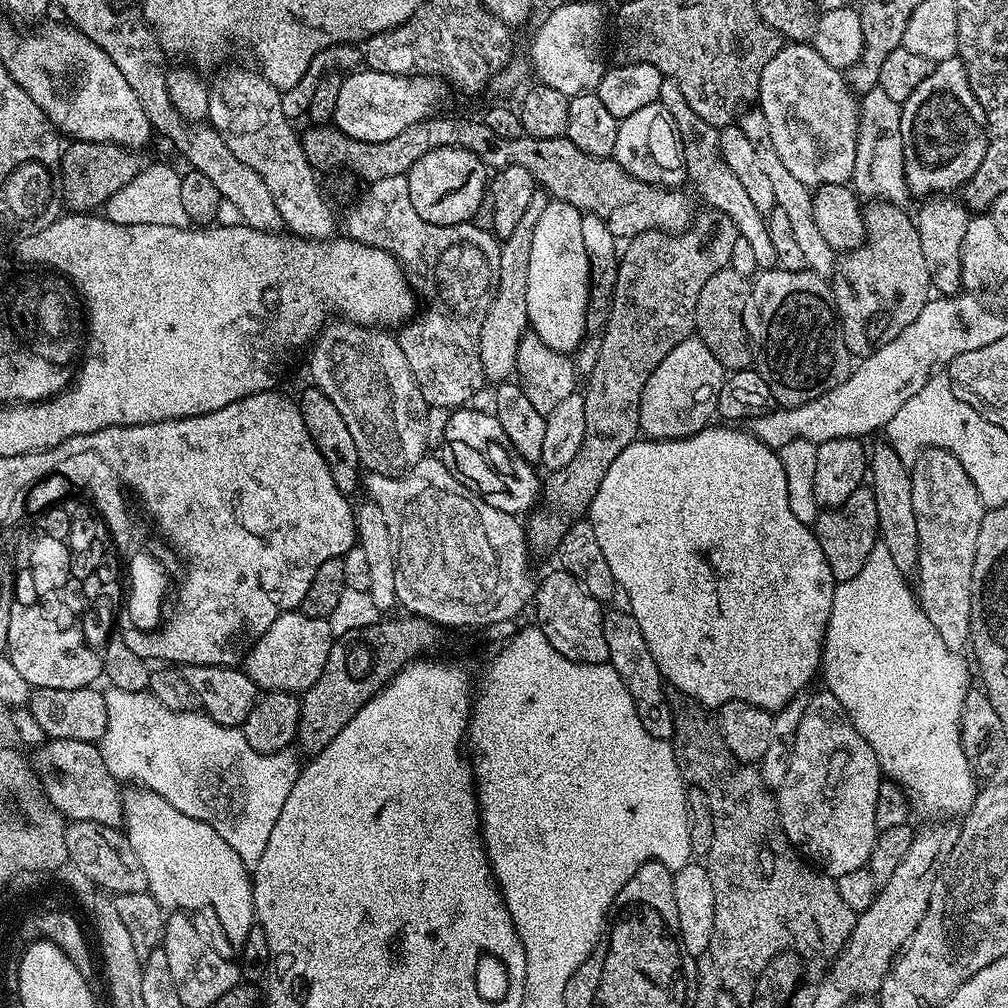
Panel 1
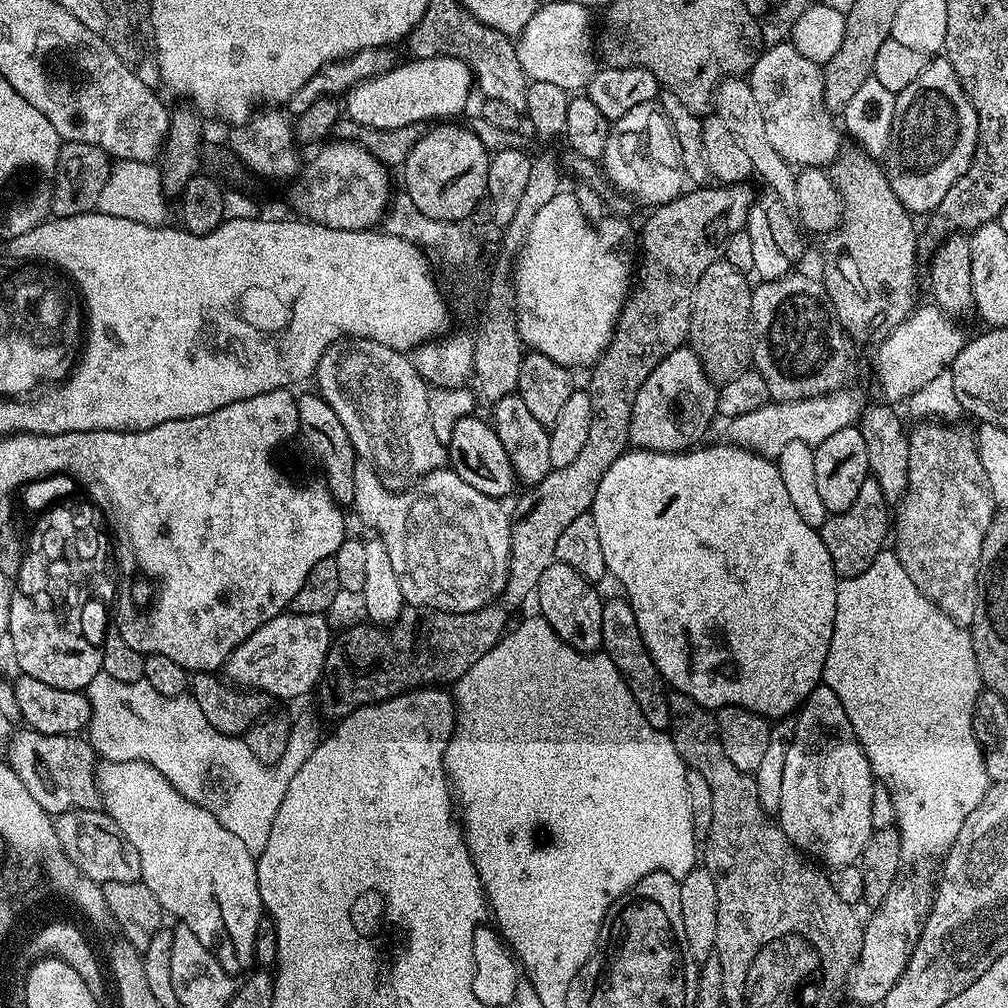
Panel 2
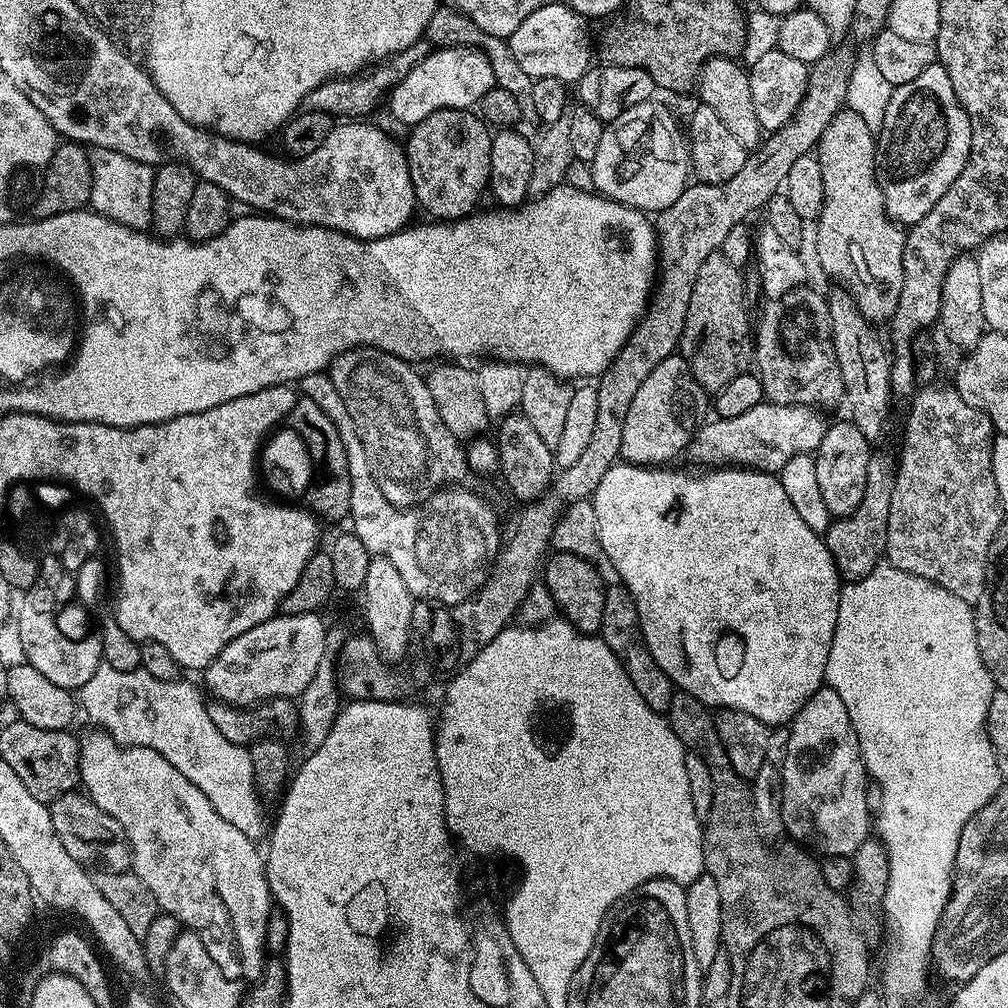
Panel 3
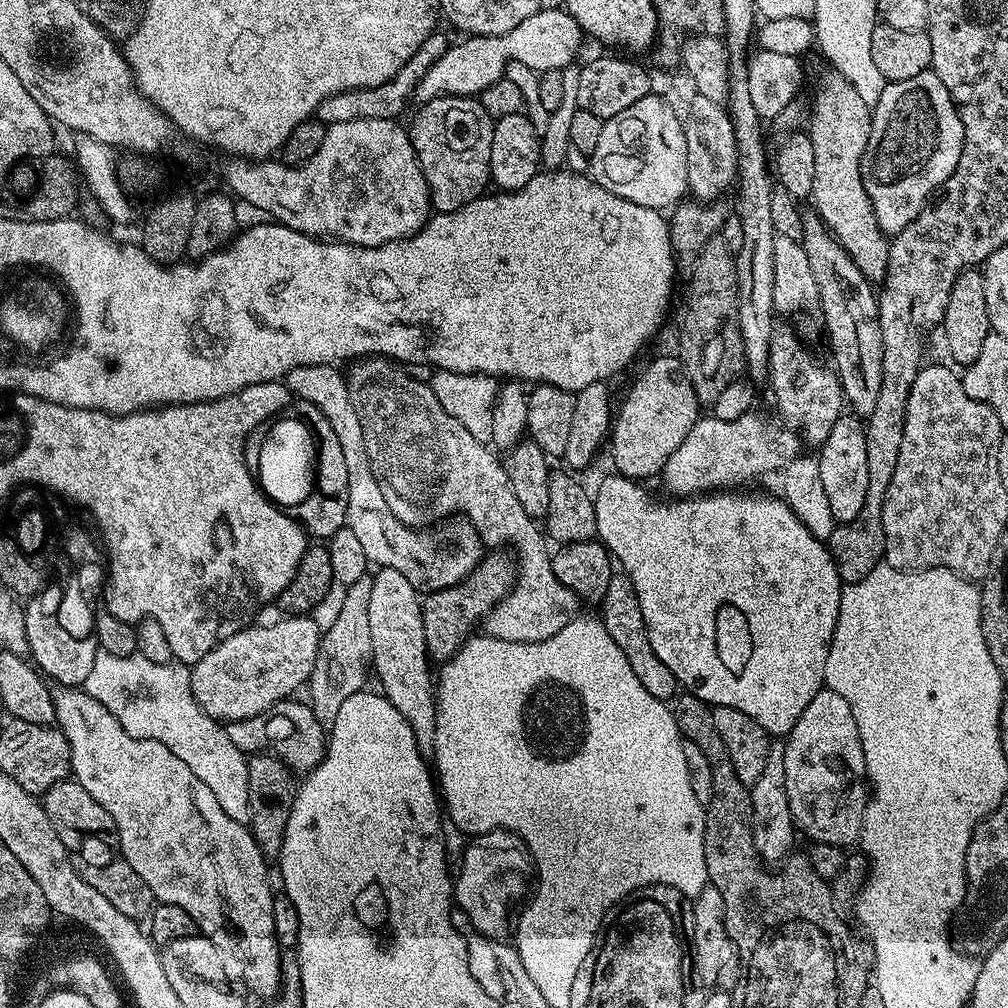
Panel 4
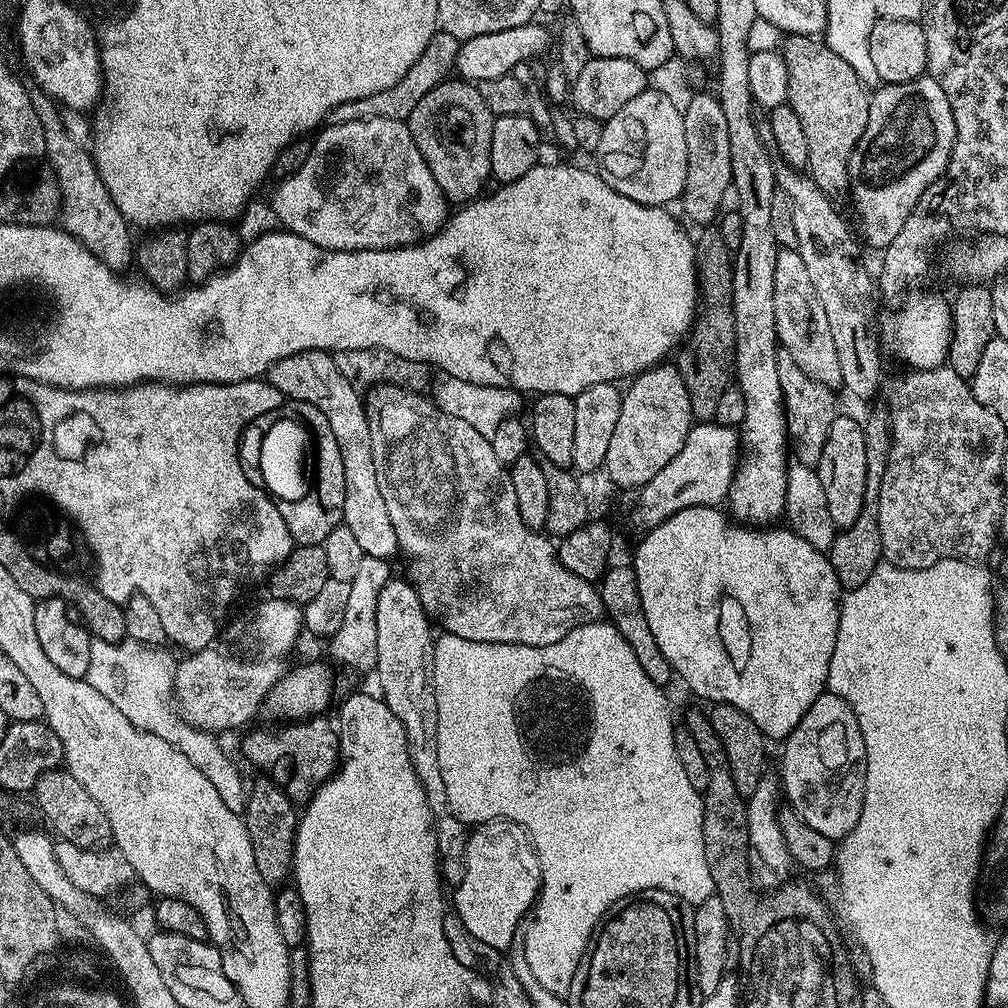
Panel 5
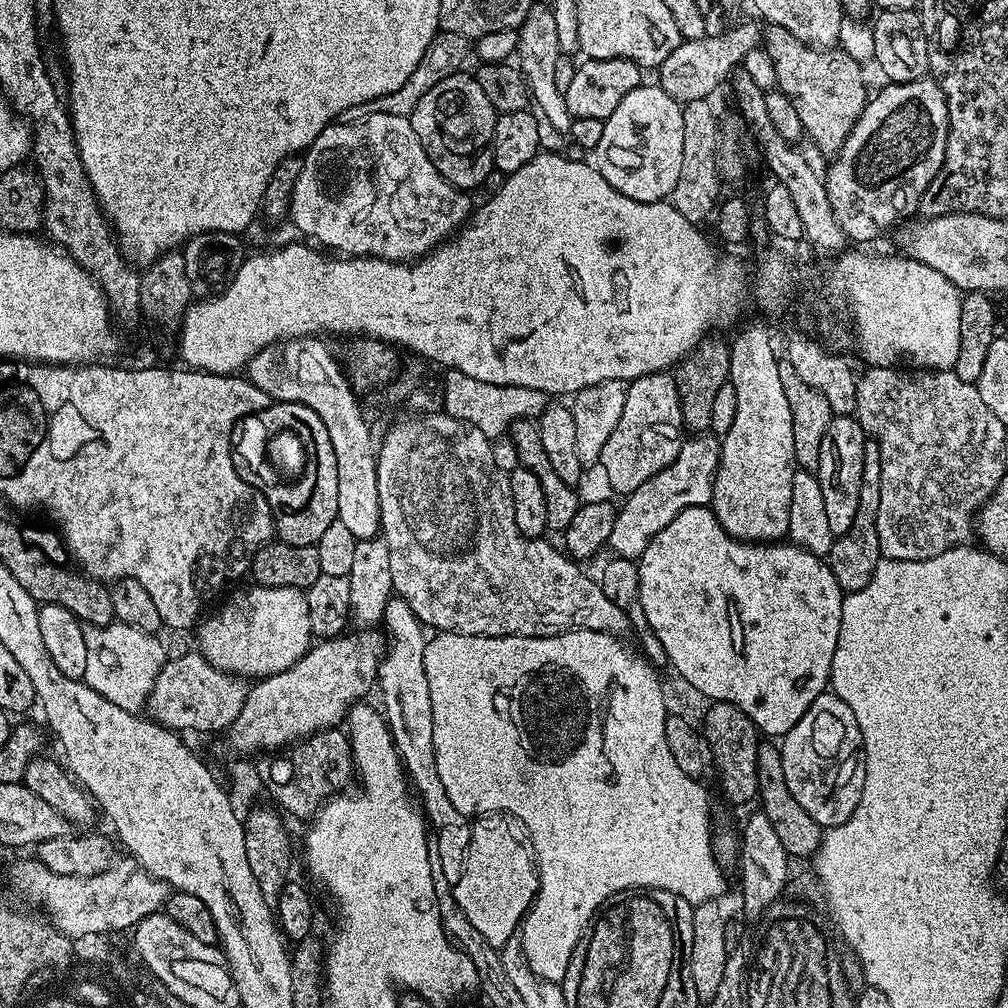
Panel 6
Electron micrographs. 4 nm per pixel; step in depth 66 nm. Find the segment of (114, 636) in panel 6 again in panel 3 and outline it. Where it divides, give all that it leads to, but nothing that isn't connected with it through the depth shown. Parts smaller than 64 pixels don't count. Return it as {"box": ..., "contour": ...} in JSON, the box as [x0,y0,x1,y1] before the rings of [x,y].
{"box":[78,662,266,841],"contour":[[[102,662],[94,678],[78,690],[78,704],[83,715],[85,712],[96,723],[93,725],[97,729],[107,732],[124,747],[149,748],[162,754],[174,770],[190,778],[190,782],[210,798],[210,806],[214,806],[230,826],[242,830],[246,838],[263,841],[266,836],[264,808],[260,805],[262,797],[256,791],[256,775],[248,748],[224,737],[215,728],[214,722],[210,722],[208,704],[200,697],[201,689],[184,679],[159,680],[143,670],[123,672]]]}

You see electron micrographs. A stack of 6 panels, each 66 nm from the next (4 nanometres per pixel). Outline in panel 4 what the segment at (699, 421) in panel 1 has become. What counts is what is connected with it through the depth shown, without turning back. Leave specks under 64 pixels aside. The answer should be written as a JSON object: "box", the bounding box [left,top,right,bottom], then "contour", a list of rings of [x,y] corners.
{"box":[610,355,701,482],"contour":[[[672,355],[650,361],[644,373],[629,386],[628,397],[621,404],[619,401],[610,429],[612,464],[616,467],[613,469],[637,482],[647,481],[647,476],[659,477],[670,454],[682,446],[686,434],[690,434],[701,416],[700,399],[694,394],[694,386],[679,359]]]}

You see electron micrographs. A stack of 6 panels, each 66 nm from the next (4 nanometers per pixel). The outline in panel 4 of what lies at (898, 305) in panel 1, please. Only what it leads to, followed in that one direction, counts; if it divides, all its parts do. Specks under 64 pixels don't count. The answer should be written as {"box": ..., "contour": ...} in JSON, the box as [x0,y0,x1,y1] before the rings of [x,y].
{"box":[806,70,889,281],"contour":[[[827,70],[816,80],[816,101],[810,104],[810,123],[806,133],[814,142],[814,186],[810,204],[832,237],[842,245],[846,254],[862,270],[868,281],[883,281],[888,269],[889,237],[874,218],[874,206],[866,186],[862,186],[862,154],[870,142],[872,108],[862,100],[858,91],[835,70]]]}

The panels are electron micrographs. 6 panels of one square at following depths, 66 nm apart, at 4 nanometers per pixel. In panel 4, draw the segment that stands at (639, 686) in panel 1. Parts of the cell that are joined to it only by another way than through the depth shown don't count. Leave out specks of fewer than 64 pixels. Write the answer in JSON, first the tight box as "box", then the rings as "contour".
{"box":[598,574,678,701],"contour":[[[613,574],[598,611],[599,619],[603,620],[610,638],[618,642],[618,650],[622,650],[622,654],[626,654],[626,659],[630,661],[638,682],[642,682],[642,686],[646,686],[654,698],[671,701],[677,695],[678,685],[674,674],[670,674],[670,669],[666,667],[666,662],[662,662],[662,658],[654,654],[654,646],[650,646],[646,622],[642,618],[642,606],[638,606],[638,594],[634,594],[634,582],[630,582],[630,578],[623,574]]]}

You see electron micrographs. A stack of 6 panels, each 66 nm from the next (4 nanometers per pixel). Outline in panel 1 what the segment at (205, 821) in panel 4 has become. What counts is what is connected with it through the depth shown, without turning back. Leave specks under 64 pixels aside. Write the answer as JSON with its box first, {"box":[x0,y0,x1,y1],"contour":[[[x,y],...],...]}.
{"box":[122,790,256,958],"contour":[[[147,790],[136,791],[140,792],[127,793],[124,796],[122,828],[130,846],[134,846],[134,854],[138,854],[138,862],[142,862],[148,891],[160,903],[161,908],[187,912],[195,920],[196,929],[208,940],[209,946],[215,952],[229,958],[239,957],[256,915],[250,870],[238,858],[238,854],[234,854],[234,850],[230,850],[230,846],[222,842],[222,836],[209,824],[182,814],[182,810],[174,810],[174,806],[170,806],[170,802],[166,802],[158,794]]]}

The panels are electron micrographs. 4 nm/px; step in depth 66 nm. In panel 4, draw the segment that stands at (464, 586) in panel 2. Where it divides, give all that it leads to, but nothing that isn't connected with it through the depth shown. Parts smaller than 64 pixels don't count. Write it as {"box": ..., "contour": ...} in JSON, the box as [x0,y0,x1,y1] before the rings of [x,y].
{"box":[286,364,486,594],"contour":[[[299,364],[294,370],[290,370],[286,377],[286,383],[288,385],[289,393],[293,397],[310,402],[314,406],[318,406],[318,410],[322,410],[322,414],[326,414],[326,422],[330,422],[330,426],[334,426],[334,434],[338,434],[338,442],[342,442],[342,454],[346,454],[346,482],[348,483],[348,519],[346,526],[350,530],[354,530],[354,534],[358,537],[358,543],[361,544],[362,550],[366,550],[366,558],[373,565],[379,566],[380,568],[389,568],[390,570],[398,570],[398,574],[406,574],[406,578],[416,587],[421,593],[427,594],[430,592],[437,592],[443,588],[455,588],[456,585],[461,584],[464,579],[470,575],[475,568],[478,567],[480,561],[484,559],[486,555],[486,545],[481,540],[476,528],[471,524],[467,518],[452,518],[447,522],[439,525],[440,532],[424,532],[428,530],[417,530],[414,528],[407,527],[398,518],[394,518],[394,514],[390,510],[390,506],[386,506],[386,498],[382,498],[382,490],[378,490],[378,482],[374,478],[374,474],[370,470],[370,462],[368,461],[368,455],[366,454],[366,442],[362,438],[362,422],[358,422],[358,410],[354,410],[354,402],[350,398],[350,390],[348,389],[348,382],[345,373],[339,372],[339,367],[331,364]]]}

